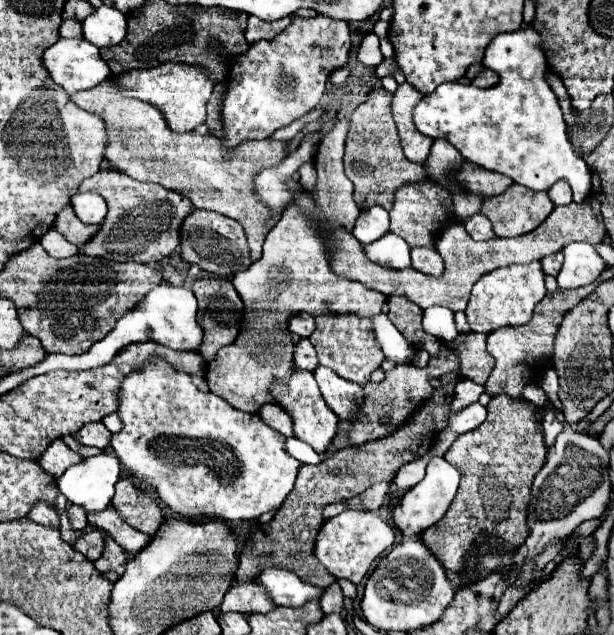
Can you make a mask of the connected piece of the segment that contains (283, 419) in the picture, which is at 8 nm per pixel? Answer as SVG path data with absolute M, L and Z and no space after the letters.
M266 404L266 406L262 406L260 416L262 416L262 420L266 420L266 424L270 424L270 428L278 430L278 432L284 434L286 438L294 436L292 418L290 418L282 408L276 408L276 404Z

